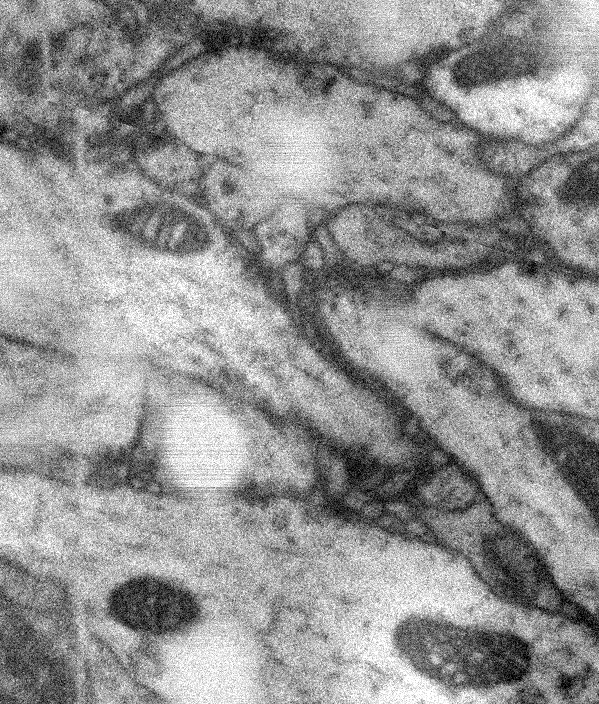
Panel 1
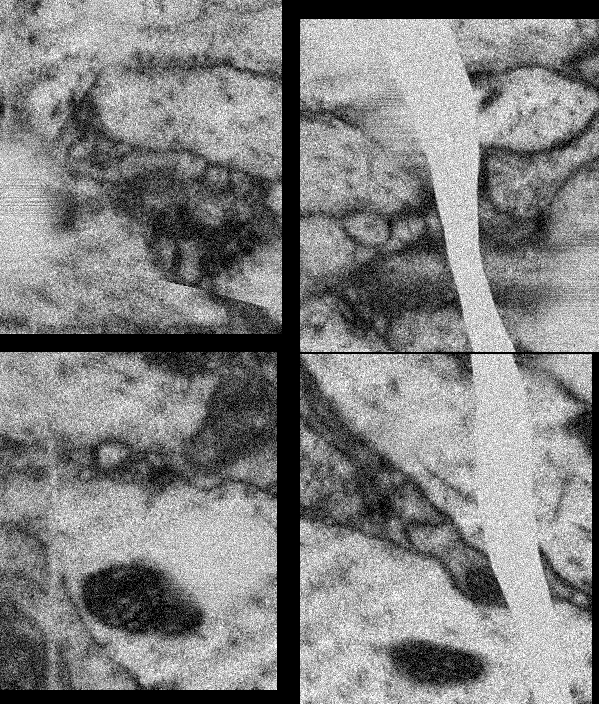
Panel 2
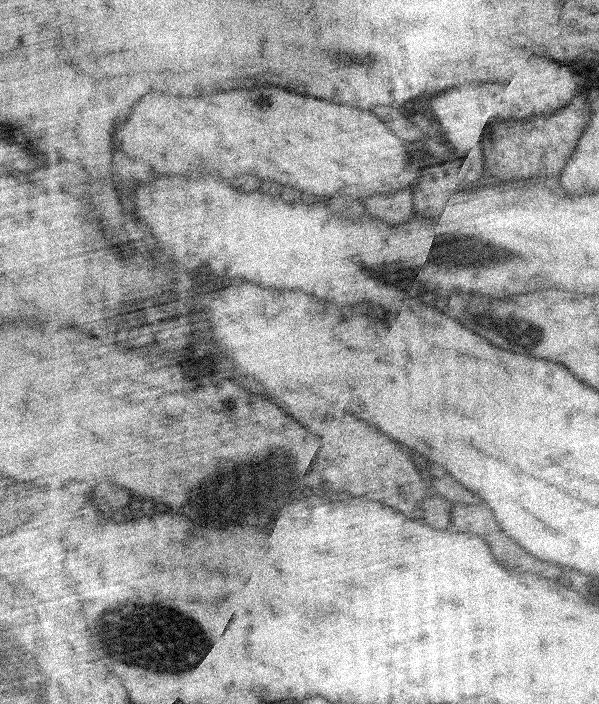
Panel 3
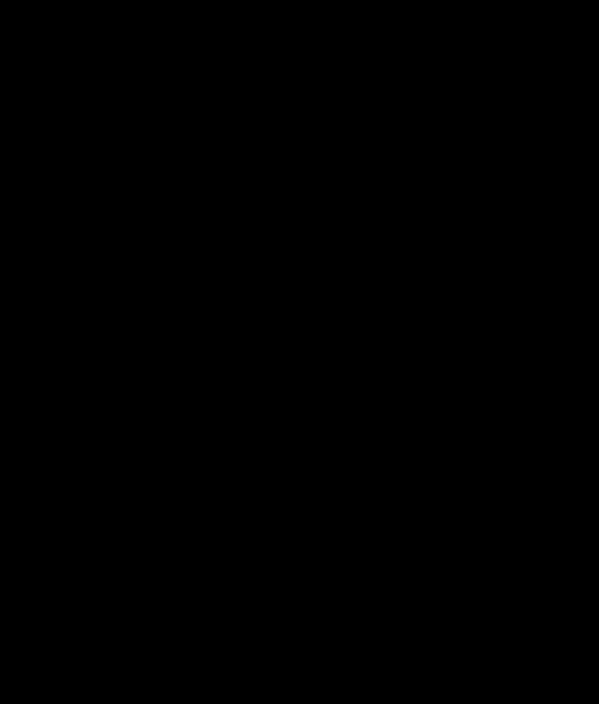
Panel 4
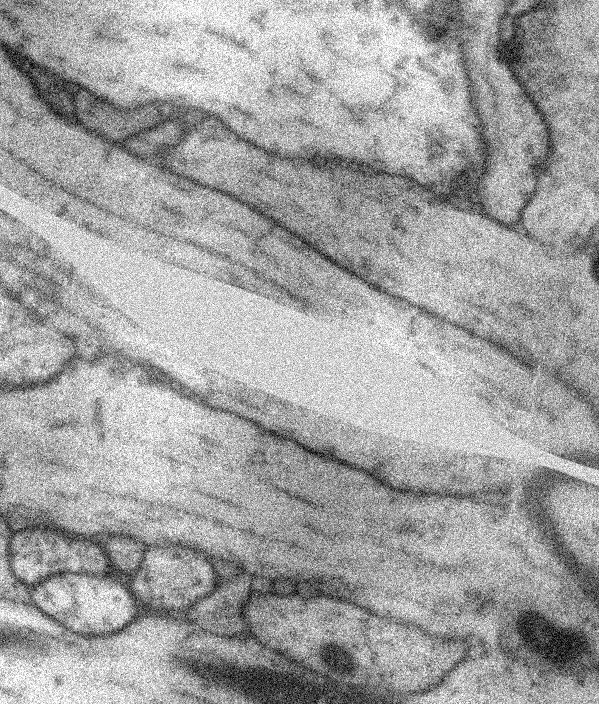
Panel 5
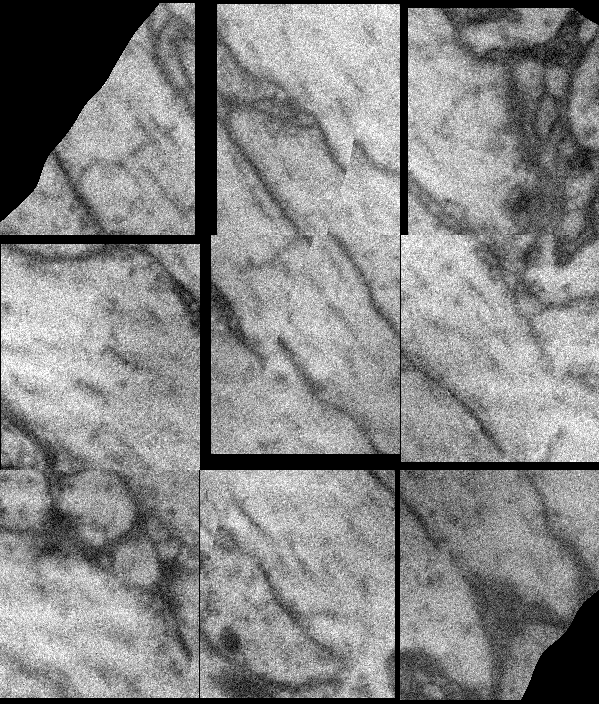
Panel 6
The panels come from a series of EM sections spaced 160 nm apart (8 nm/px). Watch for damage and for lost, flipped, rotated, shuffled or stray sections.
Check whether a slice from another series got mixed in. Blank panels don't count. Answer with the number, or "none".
none

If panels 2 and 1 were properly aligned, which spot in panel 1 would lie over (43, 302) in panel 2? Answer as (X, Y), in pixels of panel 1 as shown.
(92, 316)

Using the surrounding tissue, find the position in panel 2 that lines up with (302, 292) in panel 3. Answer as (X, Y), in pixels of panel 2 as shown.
(263, 260)

